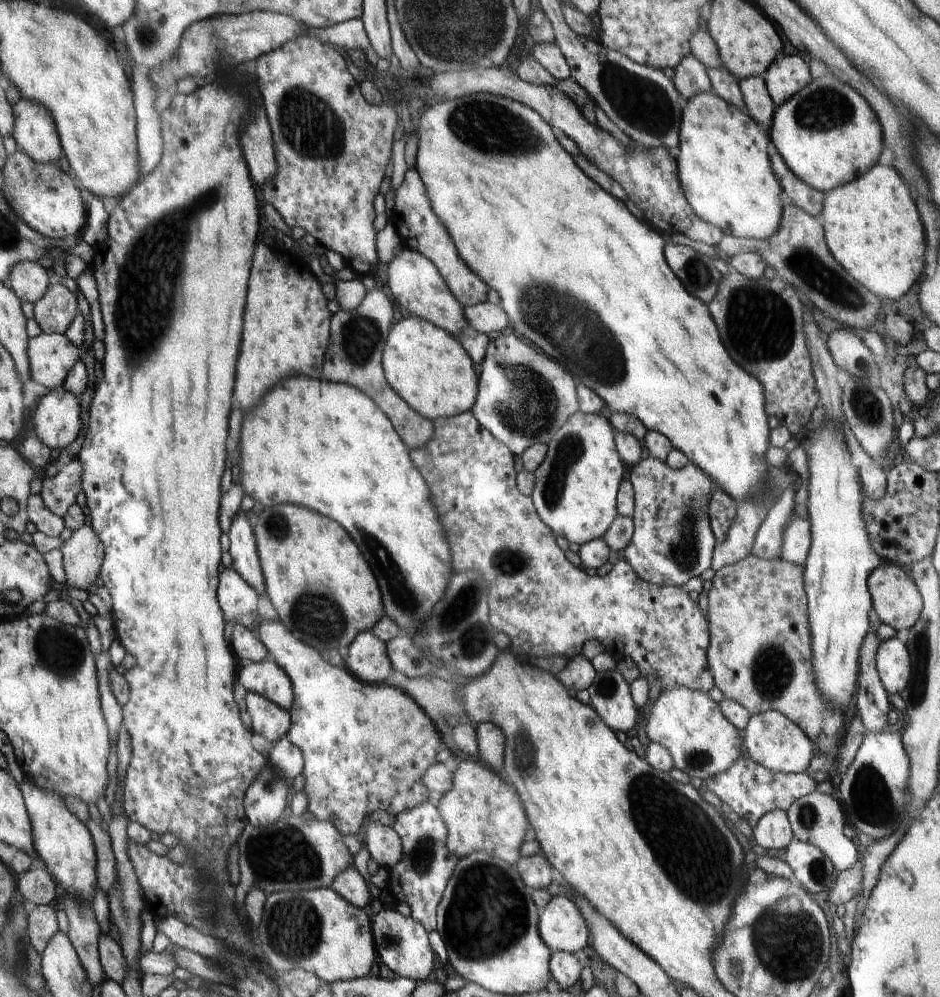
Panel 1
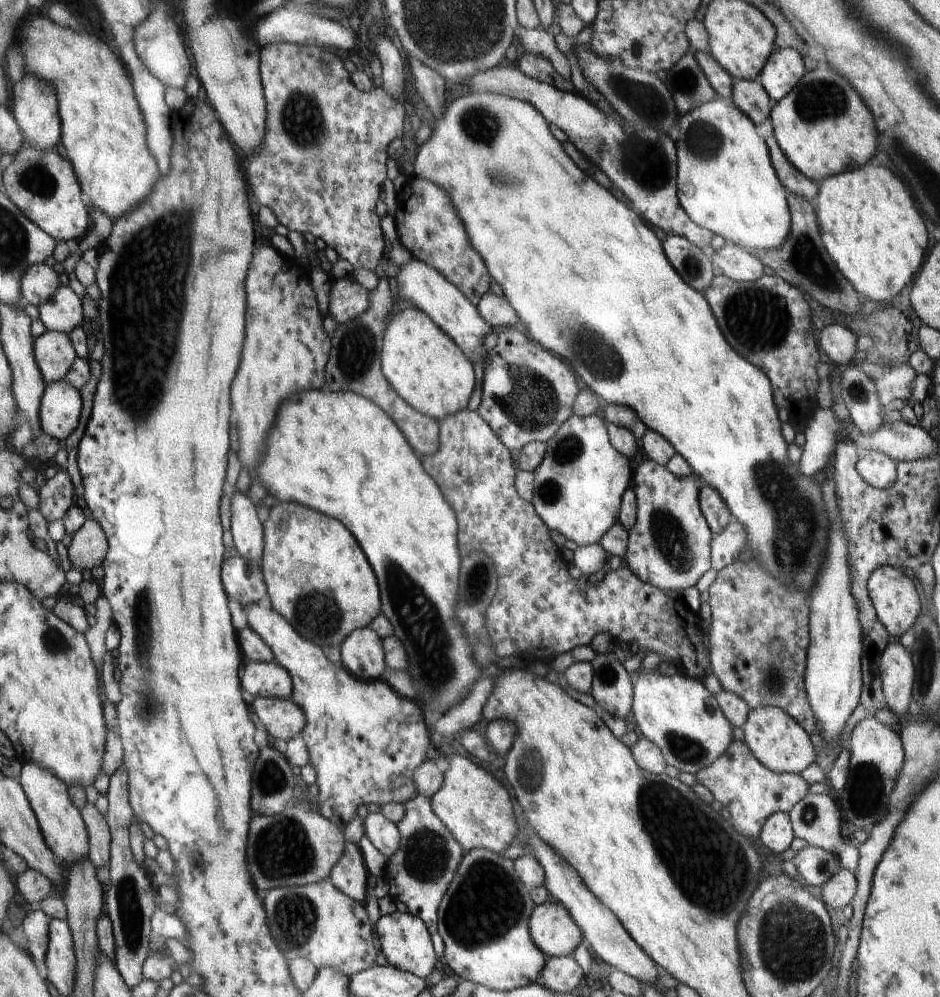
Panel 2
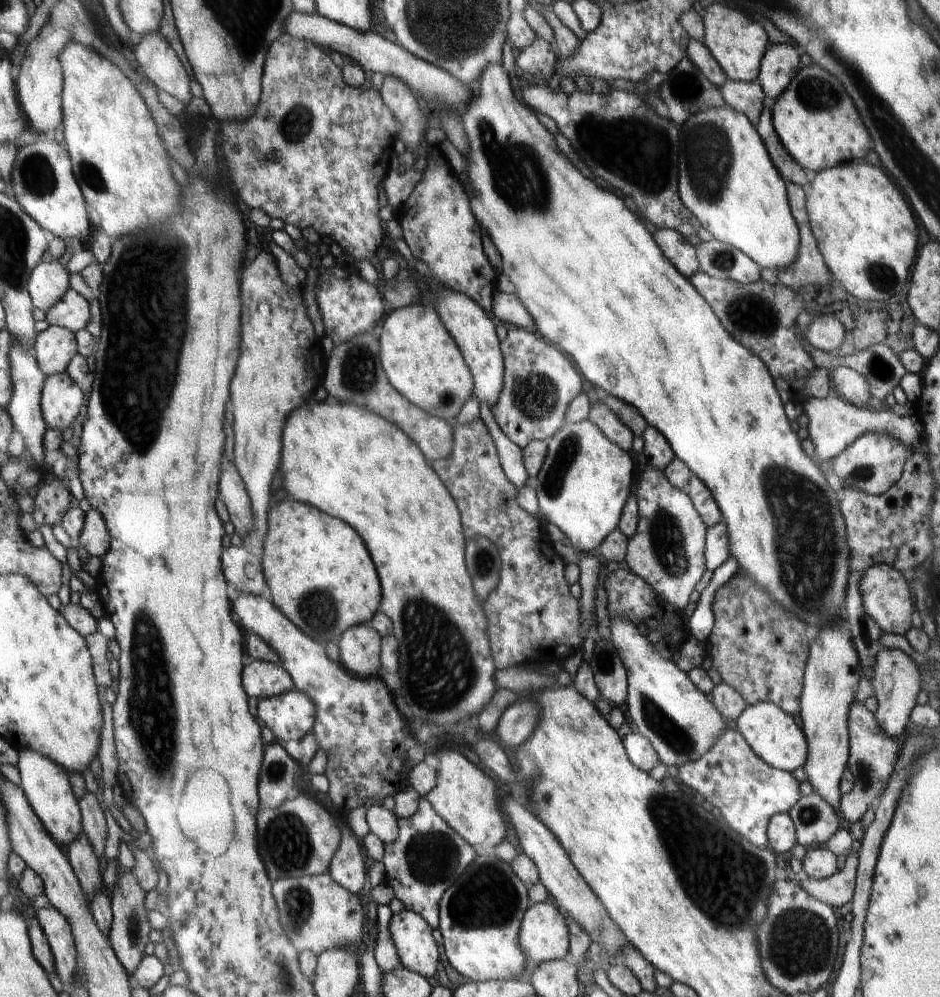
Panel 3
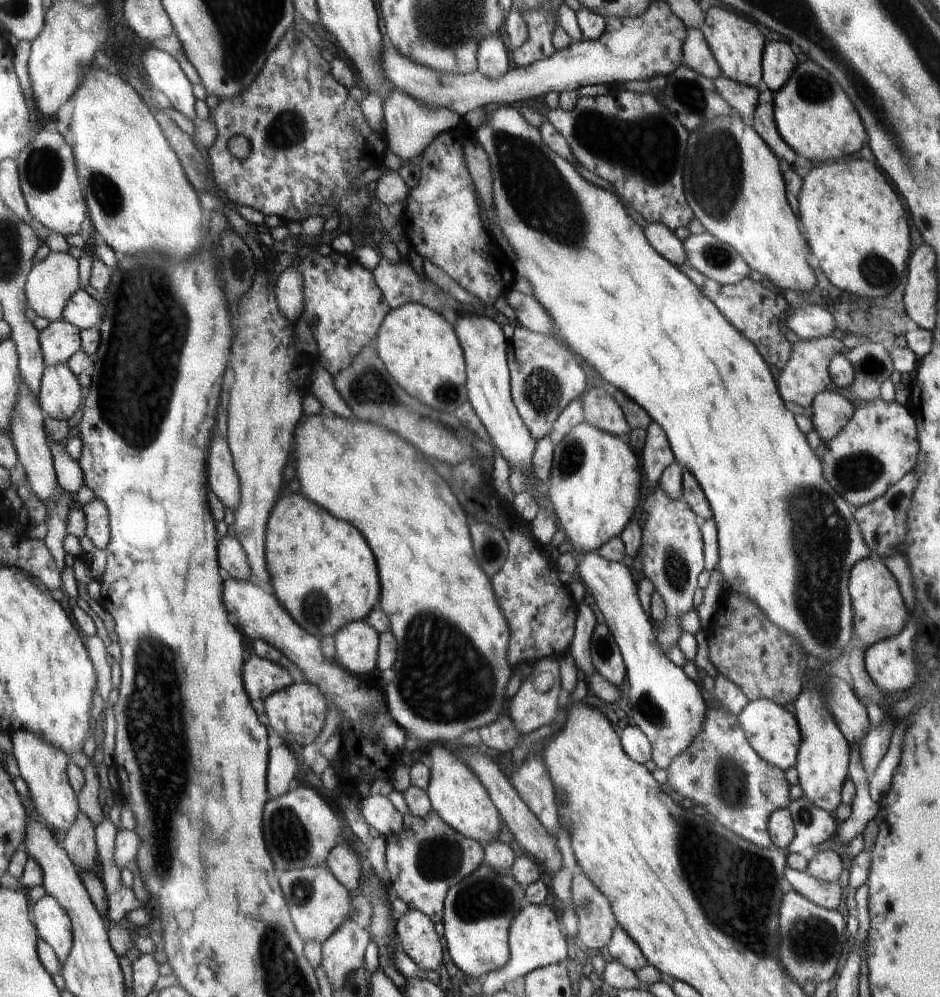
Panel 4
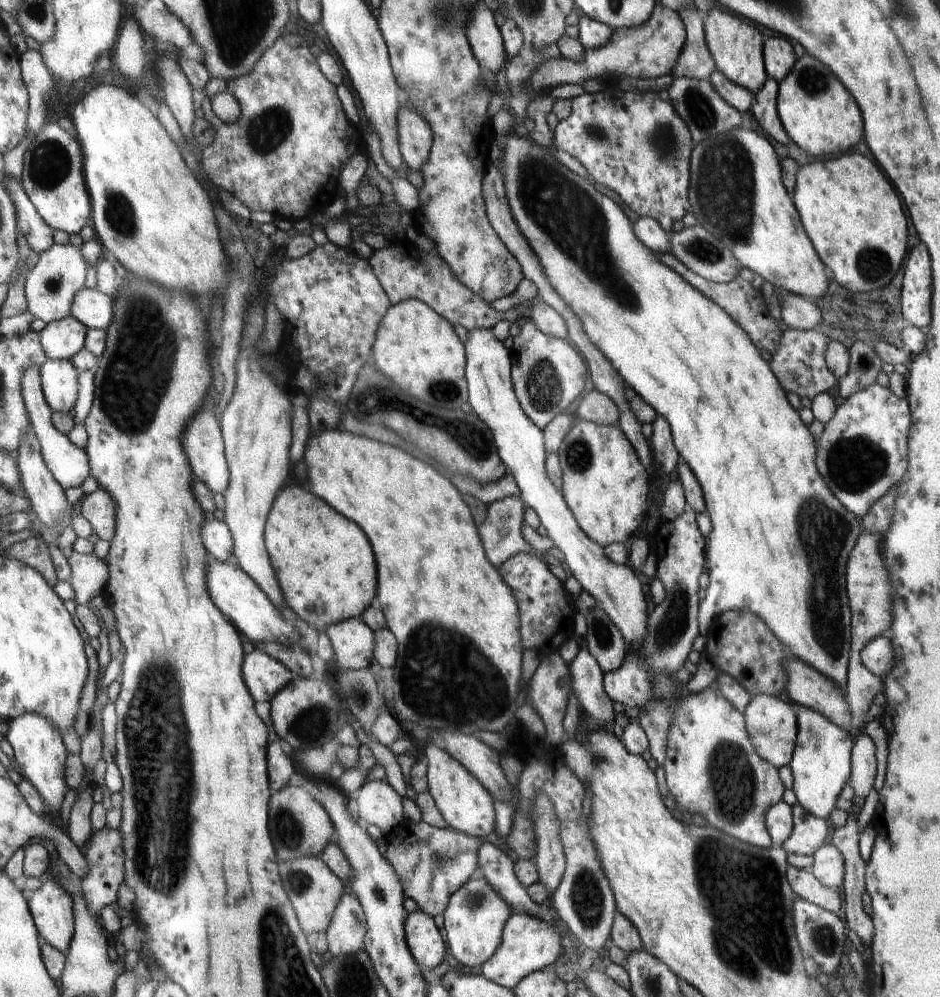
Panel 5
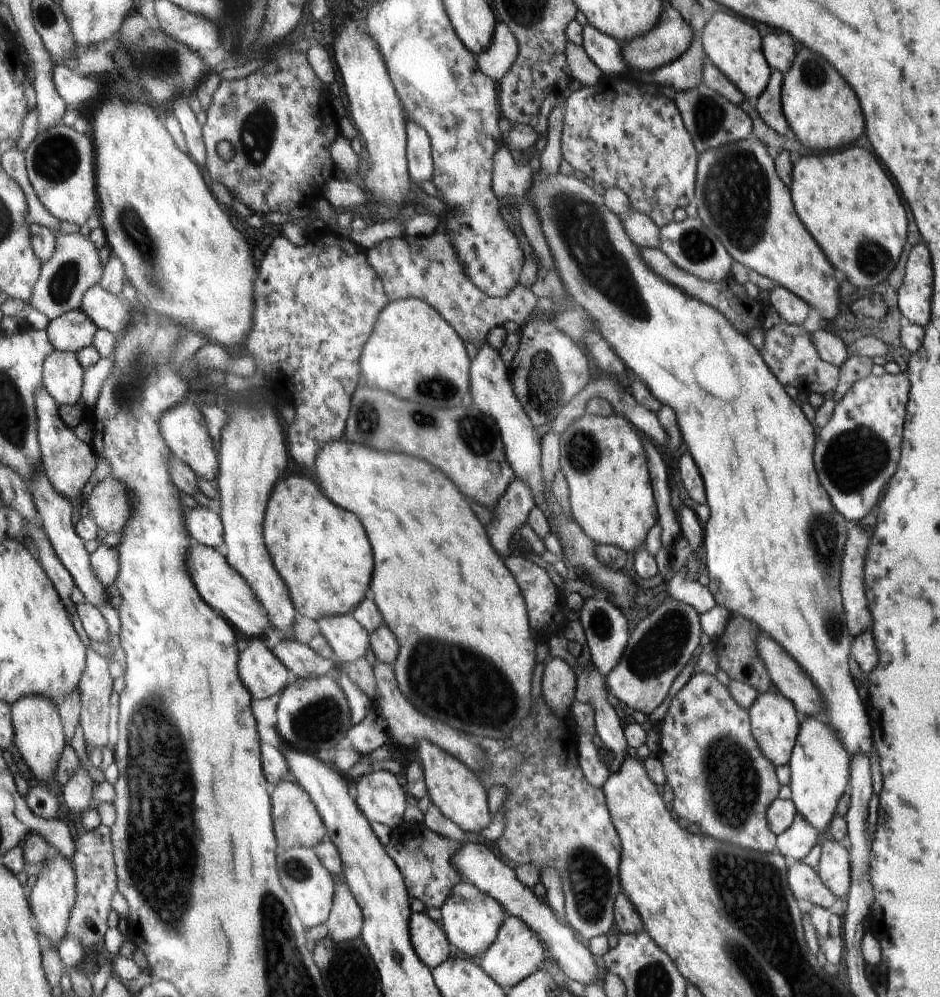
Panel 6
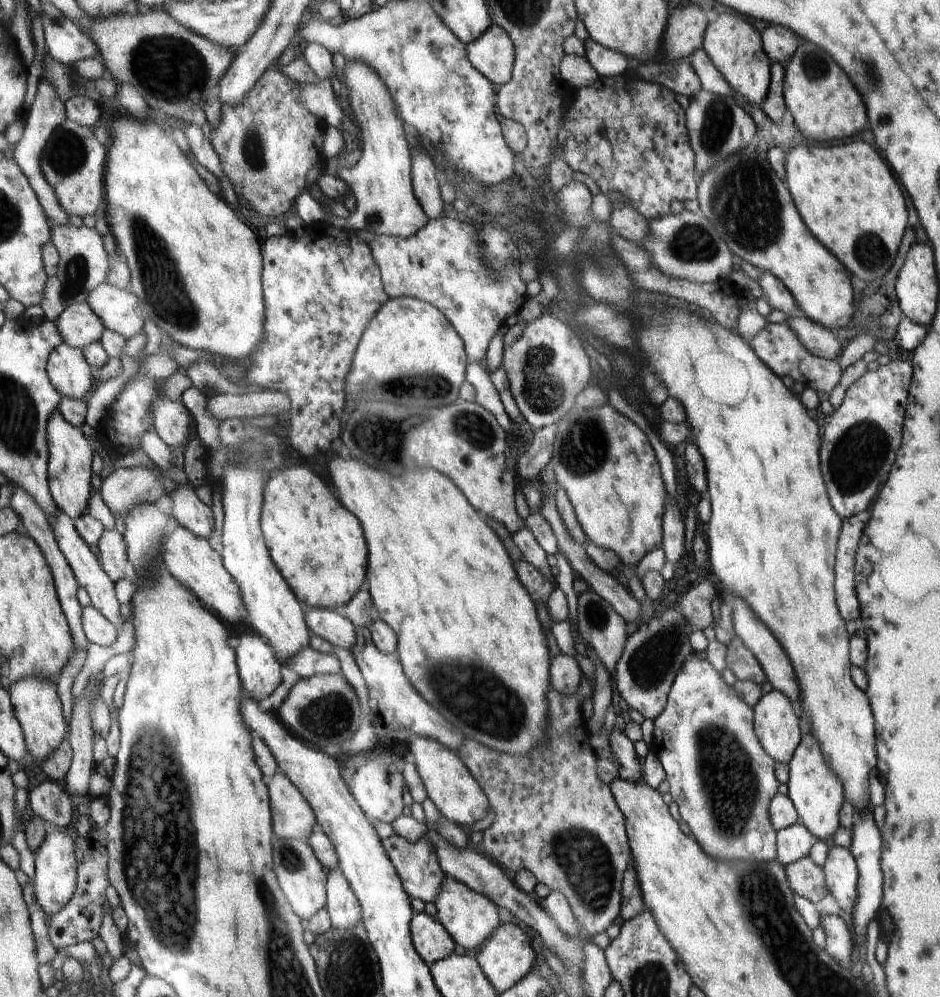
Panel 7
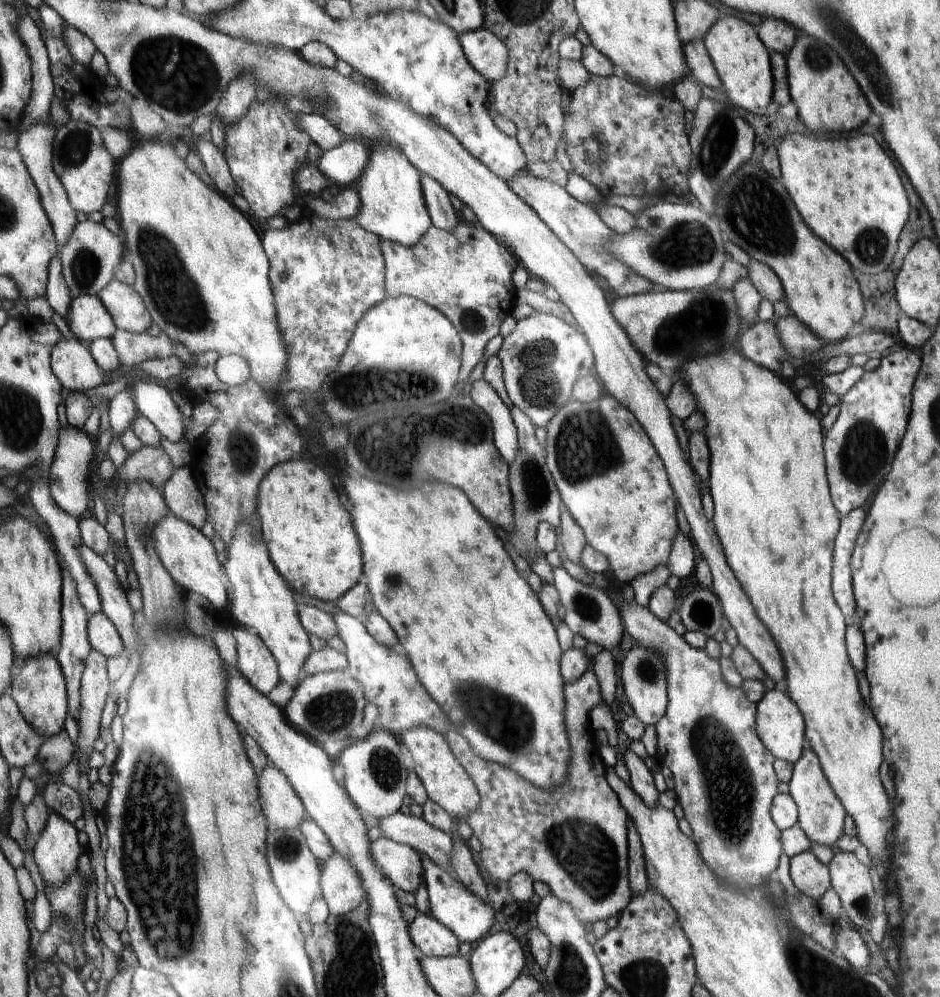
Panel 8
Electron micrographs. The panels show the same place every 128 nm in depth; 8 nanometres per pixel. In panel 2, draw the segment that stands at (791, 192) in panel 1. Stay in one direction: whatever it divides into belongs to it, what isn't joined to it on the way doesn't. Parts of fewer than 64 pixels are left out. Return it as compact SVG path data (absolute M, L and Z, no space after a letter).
M770 132L770 136L766 136L765 142L772 151L773 165L777 169L777 174L780 176L781 182L785 183L786 190L790 190L796 196L810 198L810 202L816 202L815 198L818 196L819 191L818 183L810 180L794 168L794 165L786 158L782 149L778 146L776 137L772 132Z

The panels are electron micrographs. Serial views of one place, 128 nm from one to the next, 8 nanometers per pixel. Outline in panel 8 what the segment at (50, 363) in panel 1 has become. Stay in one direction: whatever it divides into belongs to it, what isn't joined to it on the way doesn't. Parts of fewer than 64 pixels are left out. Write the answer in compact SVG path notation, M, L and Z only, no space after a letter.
M84 295L74 299L70 326L85 344L96 339L112 339L119 329L114 315L106 308L100 295Z

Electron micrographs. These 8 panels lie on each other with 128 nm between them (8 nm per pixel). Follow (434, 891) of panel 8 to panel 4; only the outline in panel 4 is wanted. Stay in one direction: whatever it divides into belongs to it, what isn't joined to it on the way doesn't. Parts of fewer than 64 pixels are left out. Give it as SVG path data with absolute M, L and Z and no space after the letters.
M484 861L460 884L449 890L444 904L444 940L454 964L466 976L483 979L509 964L509 929L520 913L522 886L508 870L494 870Z

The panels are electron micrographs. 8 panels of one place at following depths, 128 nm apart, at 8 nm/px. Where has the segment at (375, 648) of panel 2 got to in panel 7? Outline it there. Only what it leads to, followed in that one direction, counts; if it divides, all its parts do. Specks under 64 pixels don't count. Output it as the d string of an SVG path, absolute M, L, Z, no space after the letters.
M310 608L305 614L310 630L336 648L351 650L355 646L355 625L330 609Z

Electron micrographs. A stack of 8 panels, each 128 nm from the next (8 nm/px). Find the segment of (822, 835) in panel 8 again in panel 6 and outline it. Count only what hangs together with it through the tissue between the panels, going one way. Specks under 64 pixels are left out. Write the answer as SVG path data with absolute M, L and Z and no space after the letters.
M808 717L802 723L801 734L789 761L791 801L797 811L821 834L828 830L837 814L838 800L846 790L850 772L850 752L845 742L824 718Z

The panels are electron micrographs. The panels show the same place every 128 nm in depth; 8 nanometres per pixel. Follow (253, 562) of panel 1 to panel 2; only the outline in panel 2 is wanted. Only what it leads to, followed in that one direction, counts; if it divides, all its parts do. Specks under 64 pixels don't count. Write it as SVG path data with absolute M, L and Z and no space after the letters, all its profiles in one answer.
M240 490L234 492L232 533L238 547L237 554L260 565L264 558L265 539L264 524L258 519L257 507L258 504L252 503L247 494L242 494Z

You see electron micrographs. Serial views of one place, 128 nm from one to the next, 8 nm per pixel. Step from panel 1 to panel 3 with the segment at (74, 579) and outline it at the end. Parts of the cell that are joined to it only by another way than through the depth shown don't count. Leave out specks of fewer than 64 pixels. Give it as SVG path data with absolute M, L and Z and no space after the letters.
M92 508L87 513L87 522L80 543L84 545L90 556L103 559L110 552L112 539L104 514Z

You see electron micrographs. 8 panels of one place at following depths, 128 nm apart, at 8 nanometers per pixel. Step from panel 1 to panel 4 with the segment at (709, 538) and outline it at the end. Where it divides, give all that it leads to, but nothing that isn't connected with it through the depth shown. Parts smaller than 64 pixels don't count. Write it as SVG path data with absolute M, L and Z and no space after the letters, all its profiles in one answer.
M660 486L647 490L646 502L642 502L642 511L646 512L646 524L642 526L640 550L636 559L641 562L640 576L646 576L662 596L666 606L666 619L657 623L658 638L662 646L672 648L682 636L680 618L694 608L694 592L698 576L705 569L704 534L696 512L682 498L672 498Z

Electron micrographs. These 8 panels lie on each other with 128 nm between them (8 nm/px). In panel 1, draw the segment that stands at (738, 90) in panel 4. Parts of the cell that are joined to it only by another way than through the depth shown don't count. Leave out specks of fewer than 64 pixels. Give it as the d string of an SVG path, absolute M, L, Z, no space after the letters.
M762 76L748 77L739 80L744 110L760 124L770 123L775 113L775 106L770 98L765 80Z

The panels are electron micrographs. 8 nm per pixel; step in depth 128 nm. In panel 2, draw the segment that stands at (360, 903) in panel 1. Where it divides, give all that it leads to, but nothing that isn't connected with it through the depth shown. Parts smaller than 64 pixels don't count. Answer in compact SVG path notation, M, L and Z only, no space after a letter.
M346 840L344 858L334 866L328 880L342 894L346 894L356 902L362 902L366 900L370 891L367 886L369 876L360 847Z

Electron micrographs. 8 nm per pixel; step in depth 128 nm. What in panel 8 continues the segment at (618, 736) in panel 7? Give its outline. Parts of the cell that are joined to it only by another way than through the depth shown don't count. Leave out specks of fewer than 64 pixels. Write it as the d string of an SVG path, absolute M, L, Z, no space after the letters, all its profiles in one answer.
M629 747L623 755L633 790L636 791L649 806L659 804L658 797L660 793L658 793L654 785L652 771L644 765L642 758L632 752Z

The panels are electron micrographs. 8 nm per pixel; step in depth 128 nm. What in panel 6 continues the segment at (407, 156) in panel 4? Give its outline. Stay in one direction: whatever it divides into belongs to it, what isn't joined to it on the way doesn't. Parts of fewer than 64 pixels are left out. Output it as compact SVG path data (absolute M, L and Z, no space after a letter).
M410 122L408 131L410 178L417 187L431 180L432 170L436 170L436 166L432 166L433 146L429 133L418 123Z

